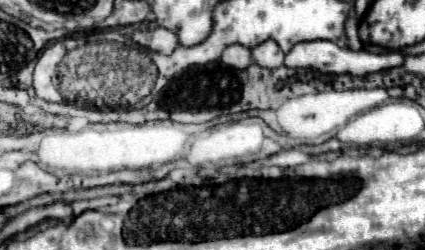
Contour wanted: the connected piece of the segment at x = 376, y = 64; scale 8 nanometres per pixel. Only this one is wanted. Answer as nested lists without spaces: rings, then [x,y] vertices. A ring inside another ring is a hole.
[[[308,40],[302,44],[296,44],[290,54],[286,54],[286,68],[308,68],[322,74],[356,74],[364,76],[370,72],[378,72],[384,68],[400,66],[404,60],[404,54],[400,52],[388,52],[388,54],[372,54],[366,50],[352,50],[352,48],[340,48],[334,42],[326,40]]]

